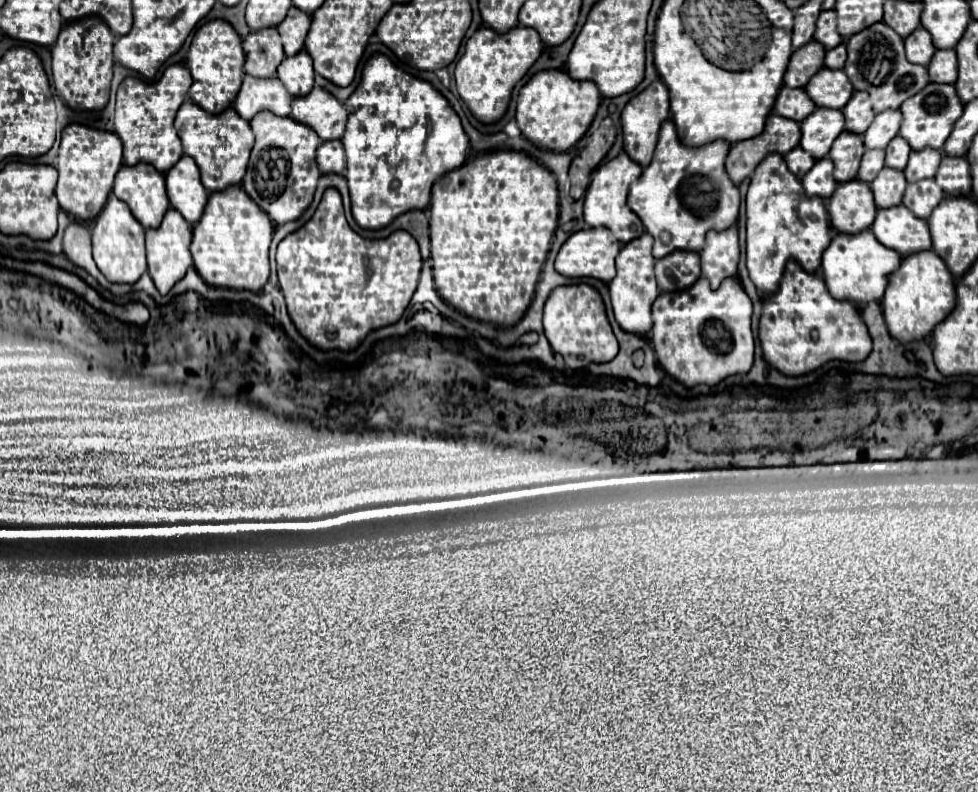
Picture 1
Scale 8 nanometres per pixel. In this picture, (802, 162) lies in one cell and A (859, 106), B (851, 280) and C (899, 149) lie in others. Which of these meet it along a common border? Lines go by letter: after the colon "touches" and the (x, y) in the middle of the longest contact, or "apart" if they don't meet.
A: apart
B: apart
C: apart

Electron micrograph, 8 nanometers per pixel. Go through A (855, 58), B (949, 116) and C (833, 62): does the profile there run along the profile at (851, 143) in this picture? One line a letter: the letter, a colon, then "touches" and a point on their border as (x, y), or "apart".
A: apart
B: apart
C: apart

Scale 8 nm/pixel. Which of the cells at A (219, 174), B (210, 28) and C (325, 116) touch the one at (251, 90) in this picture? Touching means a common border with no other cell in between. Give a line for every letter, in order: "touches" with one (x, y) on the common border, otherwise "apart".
A: touches (239, 114)
B: touches (239, 90)
C: touches (290, 106)

